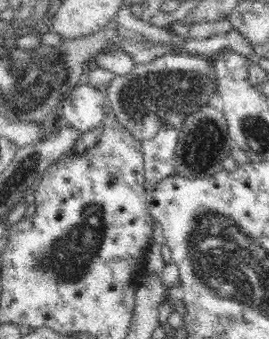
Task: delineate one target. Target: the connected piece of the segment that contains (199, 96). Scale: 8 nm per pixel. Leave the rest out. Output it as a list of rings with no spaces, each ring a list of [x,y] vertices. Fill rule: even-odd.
[[[171,52],[144,65],[136,63],[130,73],[114,77],[103,90],[111,113],[142,143],[153,139],[162,127],[180,129],[188,115],[208,105],[210,97],[217,94],[217,76],[212,59]]]

